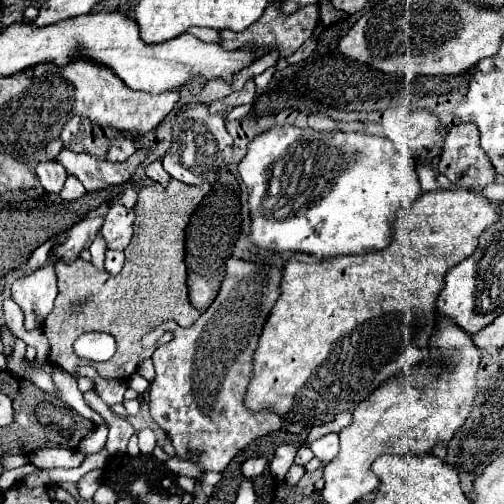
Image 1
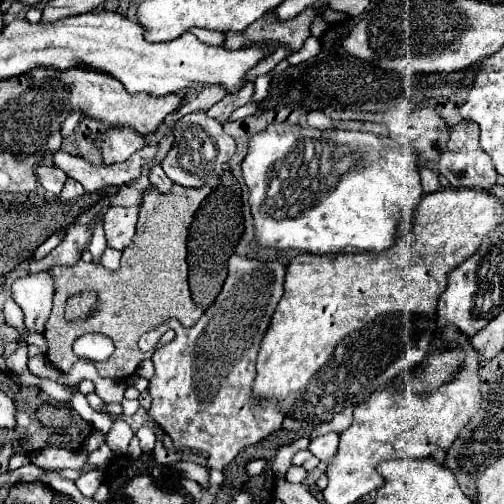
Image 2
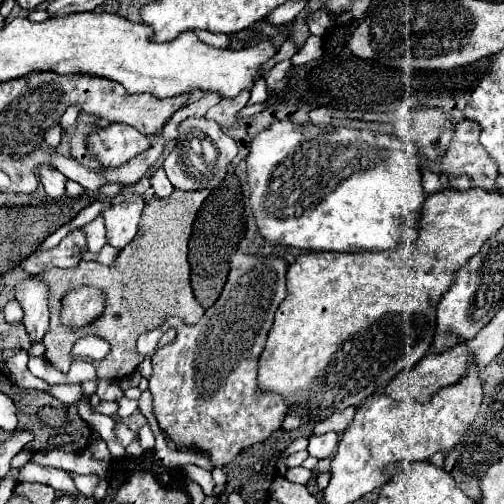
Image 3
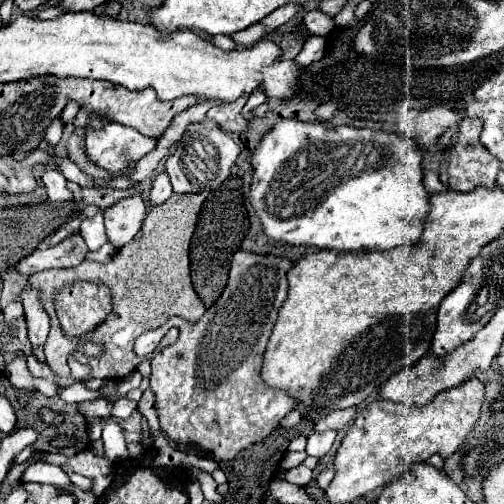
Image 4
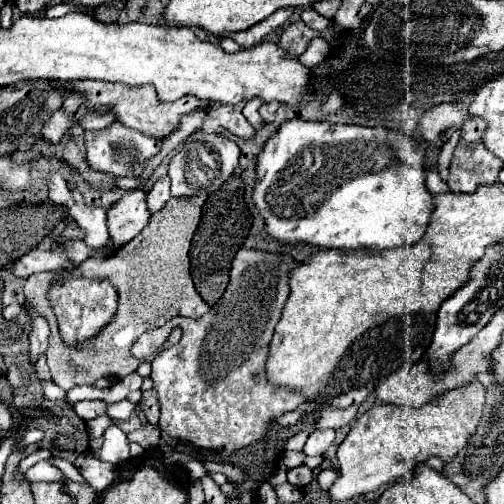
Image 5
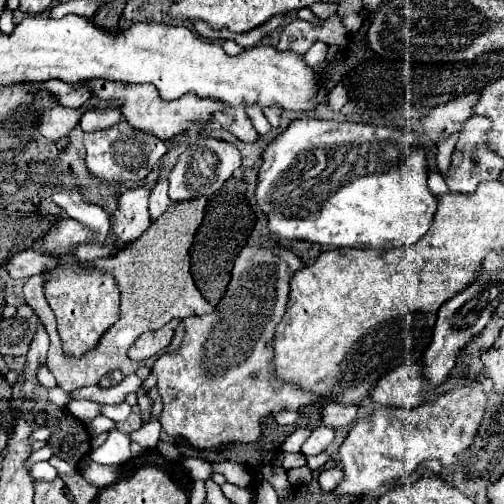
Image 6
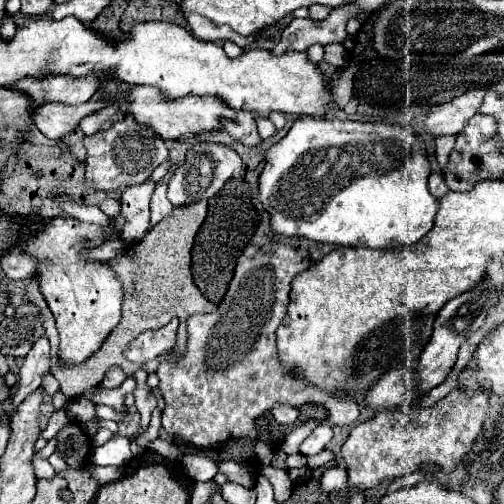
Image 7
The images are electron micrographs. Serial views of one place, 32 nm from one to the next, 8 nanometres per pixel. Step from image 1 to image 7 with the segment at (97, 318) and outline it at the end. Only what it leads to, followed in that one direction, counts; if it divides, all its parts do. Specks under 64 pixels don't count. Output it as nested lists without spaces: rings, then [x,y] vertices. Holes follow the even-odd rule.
[[[198,200],[194,204],[184,204],[184,206],[174,206],[170,216],[166,216],[152,230],[148,230],[140,242],[128,246],[128,250],[122,256],[106,262],[116,272],[116,276],[124,288],[122,320],[108,334],[108,338],[100,346],[100,352],[96,352],[82,364],[64,366],[64,362],[60,360],[60,342],[58,342],[58,332],[56,332],[56,320],[40,292],[40,282],[34,276],[26,284],[26,300],[40,310],[40,316],[42,316],[44,328],[46,328],[46,336],[52,344],[50,372],[54,374],[54,378],[58,380],[58,384],[66,396],[74,398],[82,390],[86,390],[90,386],[98,386],[102,382],[104,374],[108,372],[108,368],[112,368],[112,366],[132,368],[132,374],[134,374],[140,366],[126,360],[124,350],[128,348],[128,340],[134,340],[144,330],[160,328],[160,326],[168,324],[172,318],[180,318],[184,322],[192,314],[216,312],[216,306],[212,302],[208,302],[202,296],[202,292],[196,288],[196,284],[192,280],[192,272],[190,272],[190,248],[192,248],[194,236],[196,236],[200,224],[204,222],[204,218],[206,218],[206,200]]]

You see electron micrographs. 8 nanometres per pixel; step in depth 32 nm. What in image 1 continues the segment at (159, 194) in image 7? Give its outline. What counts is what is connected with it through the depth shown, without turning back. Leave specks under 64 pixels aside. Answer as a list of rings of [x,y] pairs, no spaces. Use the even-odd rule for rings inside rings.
[[[160,158],[154,160],[154,162],[150,162],[150,164],[146,166],[146,176],[152,178],[154,182],[162,182],[162,184],[168,184],[168,180],[170,180],[170,176],[168,176],[168,172],[164,170]]]

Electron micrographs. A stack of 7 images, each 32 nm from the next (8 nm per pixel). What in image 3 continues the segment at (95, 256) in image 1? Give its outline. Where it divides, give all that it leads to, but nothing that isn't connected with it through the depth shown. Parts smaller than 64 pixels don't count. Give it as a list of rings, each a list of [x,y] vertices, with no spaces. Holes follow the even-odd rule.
[[[96,216],[90,224],[84,226],[84,232],[88,236],[88,250],[98,254],[104,244],[106,244],[106,234],[104,234],[104,218],[102,216]]]

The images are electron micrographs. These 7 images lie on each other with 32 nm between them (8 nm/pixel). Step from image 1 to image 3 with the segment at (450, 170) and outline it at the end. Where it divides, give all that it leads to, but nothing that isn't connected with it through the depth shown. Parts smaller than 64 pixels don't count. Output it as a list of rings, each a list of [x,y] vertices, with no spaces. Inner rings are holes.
[[[462,120],[456,124],[456,130],[452,134],[450,146],[440,162],[440,172],[448,176],[450,186],[456,190],[468,190],[468,188],[484,188],[484,190],[494,190],[496,186],[496,164],[494,160],[488,156],[488,152],[484,152],[482,144],[478,142],[480,136],[480,126],[472,120]]]

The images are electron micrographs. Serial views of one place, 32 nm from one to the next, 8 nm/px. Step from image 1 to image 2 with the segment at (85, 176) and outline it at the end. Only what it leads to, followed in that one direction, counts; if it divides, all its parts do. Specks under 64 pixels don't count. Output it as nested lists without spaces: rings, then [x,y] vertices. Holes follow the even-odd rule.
[[[144,146],[124,164],[92,164],[84,156],[70,152],[54,154],[54,164],[60,166],[70,178],[78,180],[86,192],[98,192],[108,186],[122,186],[140,176],[140,170],[154,158],[158,146]]]

